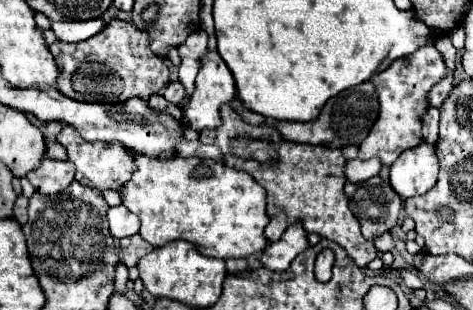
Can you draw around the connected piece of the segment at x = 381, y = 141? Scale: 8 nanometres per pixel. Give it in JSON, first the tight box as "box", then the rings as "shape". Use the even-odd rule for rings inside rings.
{"box":[358,45,448,165],"shape":[[[432,45],[422,47],[402,59],[396,59],[386,71],[376,73],[372,77],[372,83],[374,83],[374,89],[378,95],[380,113],[378,113],[378,119],[376,119],[374,127],[370,129],[368,137],[360,145],[358,159],[380,157],[380,161],[384,165],[392,165],[402,151],[422,143],[422,131],[420,131],[422,117],[426,115],[426,111],[430,107],[430,101],[426,95],[430,93],[430,89],[436,83],[440,83],[446,77],[446,73],[448,73],[448,69],[444,65],[444,59]]]}

